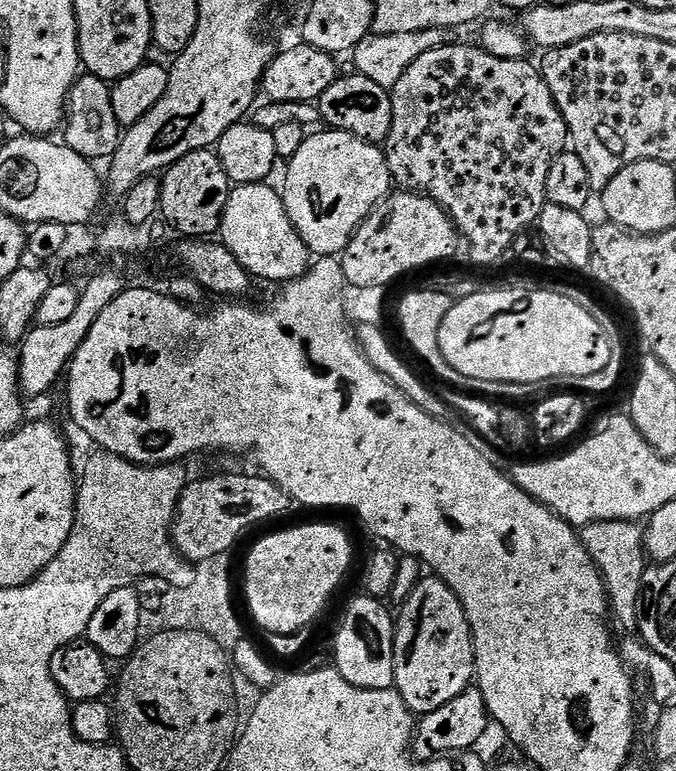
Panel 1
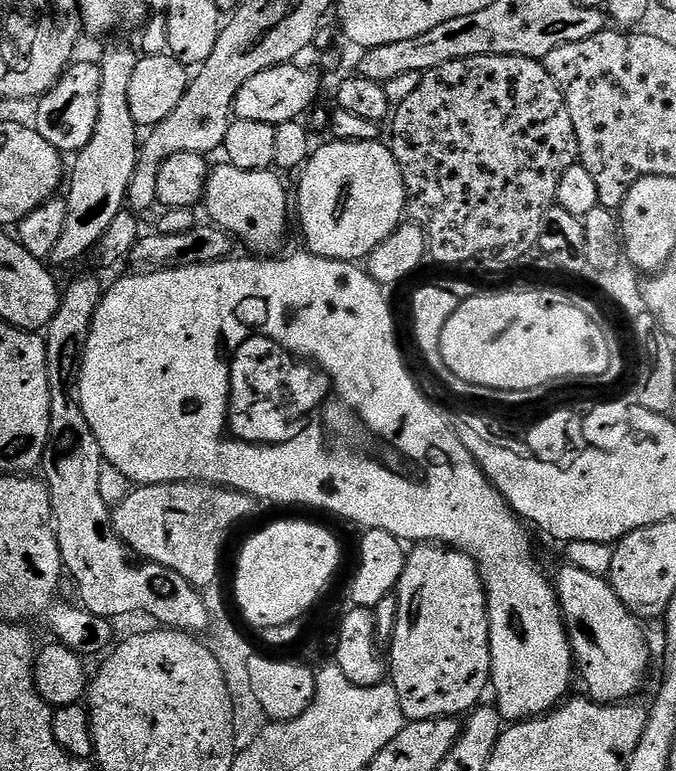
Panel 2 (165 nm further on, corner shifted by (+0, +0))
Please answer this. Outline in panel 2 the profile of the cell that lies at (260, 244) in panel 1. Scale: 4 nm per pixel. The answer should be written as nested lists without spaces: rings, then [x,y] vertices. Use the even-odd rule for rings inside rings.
[[[221,162],[217,168],[215,165],[208,174],[202,201],[203,207],[208,207],[207,219],[239,243],[241,240],[252,254],[279,253],[276,251],[283,246],[288,232],[290,192],[275,174],[272,170],[242,170],[227,162]]]

